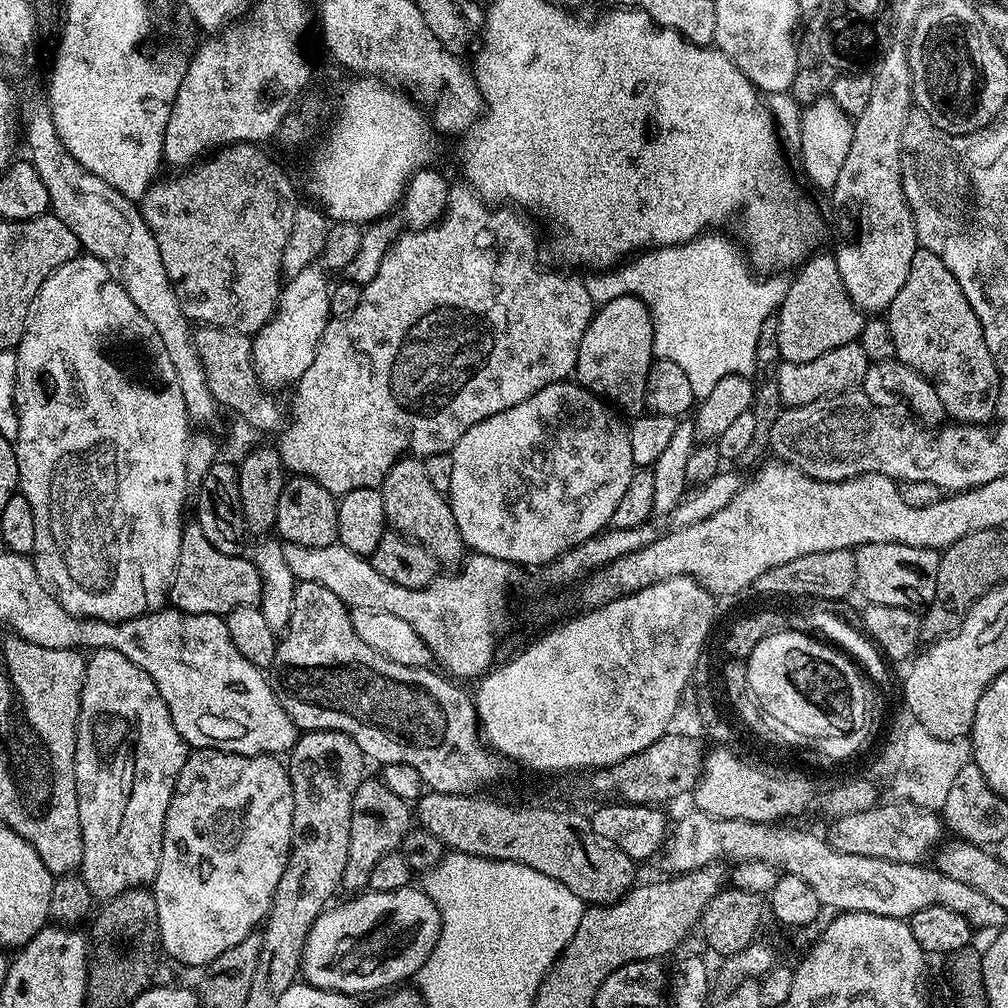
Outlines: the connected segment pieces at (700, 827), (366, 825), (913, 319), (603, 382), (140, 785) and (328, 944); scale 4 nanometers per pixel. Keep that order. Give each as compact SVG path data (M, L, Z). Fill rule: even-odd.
M691 810L676 825L671 825L670 835L667 837L666 843L662 849L662 857L664 856L664 864L671 873L679 874L681 872L693 872L698 870L702 866L707 864L714 864L726 858L732 858L731 861L737 862L741 860L761 860L762 862L768 862L773 864L775 868L779 869L781 873L789 876L797 876L802 878L802 882L807 882L810 885L810 890L814 890L814 894L818 894L821 905L827 906L828 904L837 913L841 912L869 912L870 914L878 914L879 916L889 916L890 918L898 918L899 920L908 920L918 910L926 910L926 906L946 906L948 910L954 910L962 914L968 919L969 924L972 925L973 929L980 930L980 928L988 928L991 924L1000 924L1006 916L1006 909L1002 906L998 906L998 902L994 902L982 894L982 890L976 890L974 886L966 886L966 882L958 882L958 878L950 878L950 874L942 874L939 867L932 866L932 868L924 868L923 863L919 864L907 864L906 862L890 862L889 860L883 860L882 858L862 858L862 854L842 854L836 852L831 843L823 835L815 836L812 832L803 832L800 828L776 828L780 826L769 826L767 823L759 824L753 820L735 820L734 818L718 818L717 816L707 816L705 812L699 810Z
M365 778L357 788L353 798L353 813L350 825L349 853L346 857L343 887L364 890L369 887L374 866L386 854L397 851L401 847L404 835L408 832L409 801L403 800L390 790L380 778Z
M919 247L902 290L886 311L896 359L925 376L942 398L945 413L961 424L984 424L997 415L1000 372L986 346L982 322L966 302L958 278L946 270L946 262Z
M616 294L613 297L595 309L586 334L582 334L574 376L580 387L599 396L617 413L636 418L645 411L646 378L654 363L652 319L646 305L636 296Z
M97 648L87 657L84 669L84 685L80 691L80 713L76 723L76 793L78 794L78 822L82 830L82 862L79 871L84 877L86 886L91 890L97 901L113 900L131 888L142 888L151 885L158 874L158 866L162 858L162 838L164 837L164 823L166 810L170 806L170 798L176 789L176 776L182 770L190 755L189 745L184 743L182 734L174 726L170 718L170 710L158 690L158 686L126 654L118 654L118 650Z
M416 886L389 892L364 890L353 896L356 897L345 904L333 903L326 907L313 922L305 940L302 959L303 979L315 988L344 992L348 996L356 996L361 994L360 992L379 993L381 990L388 990L411 981L417 970L423 964L427 964L440 937L440 912L434 906L434 902Z

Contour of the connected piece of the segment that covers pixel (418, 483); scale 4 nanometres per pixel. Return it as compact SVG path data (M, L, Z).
M401 458L397 460L395 466L386 474L384 483L380 485L379 490L382 494L382 506L386 506L386 518L395 531L402 533L403 536L409 536L412 540L417 540L441 565L452 563L455 565L457 562L463 561L466 555L466 545L454 522L454 514L448 504L447 495L434 490L434 485L430 483L430 477L426 475L423 459Z

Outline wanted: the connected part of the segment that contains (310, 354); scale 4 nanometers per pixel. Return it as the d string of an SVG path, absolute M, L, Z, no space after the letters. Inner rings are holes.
M314 263L291 277L280 289L276 312L268 319L266 326L262 326L260 331L251 337L252 365L265 389L295 385L296 381L302 378L302 374L306 374L310 362L314 362L318 342L330 319L330 283L328 284L324 275L325 269L319 263Z

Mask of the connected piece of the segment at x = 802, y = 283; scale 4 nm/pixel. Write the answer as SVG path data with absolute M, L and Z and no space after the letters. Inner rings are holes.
M835 255L811 257L796 274L774 316L781 361L814 362L814 358L822 358L822 354L838 350L838 346L857 343L866 316L846 292Z

